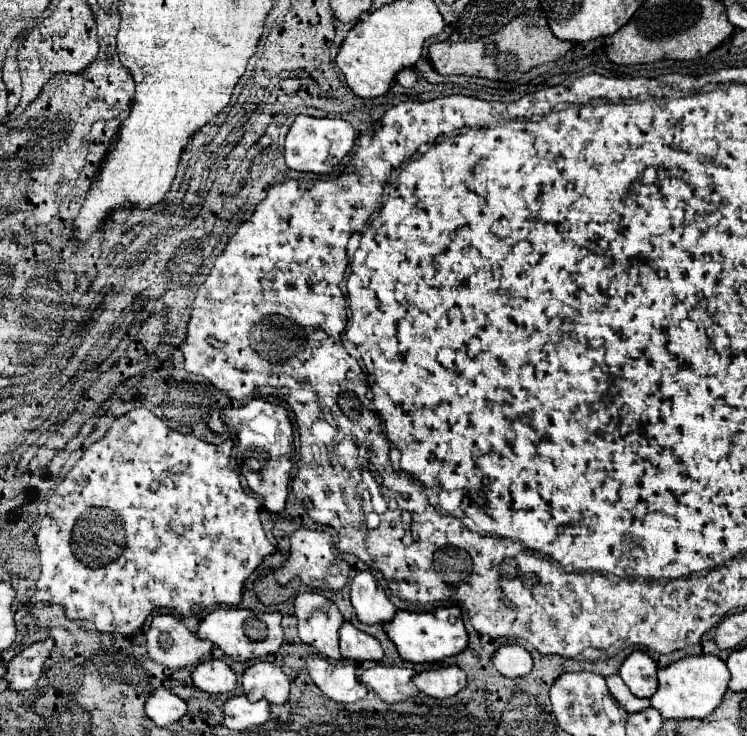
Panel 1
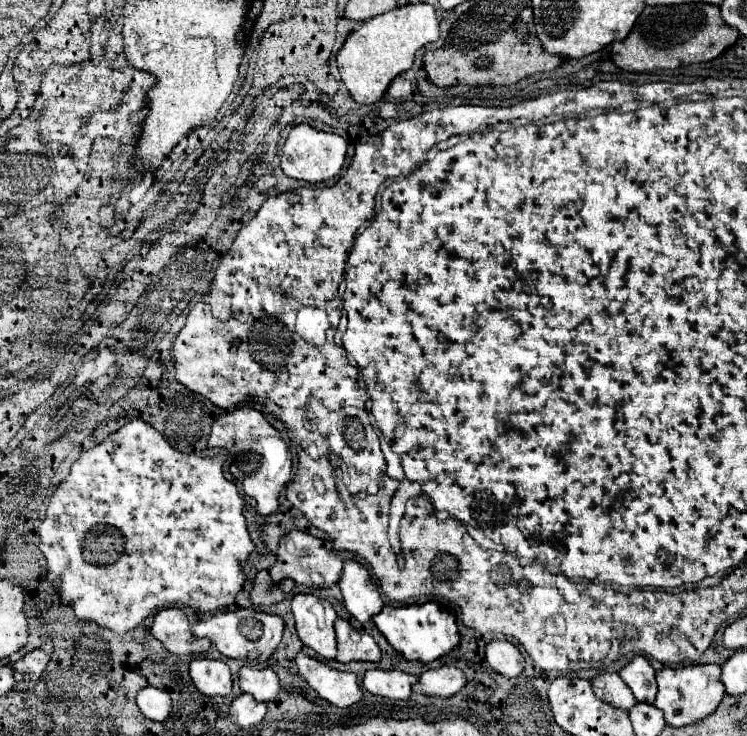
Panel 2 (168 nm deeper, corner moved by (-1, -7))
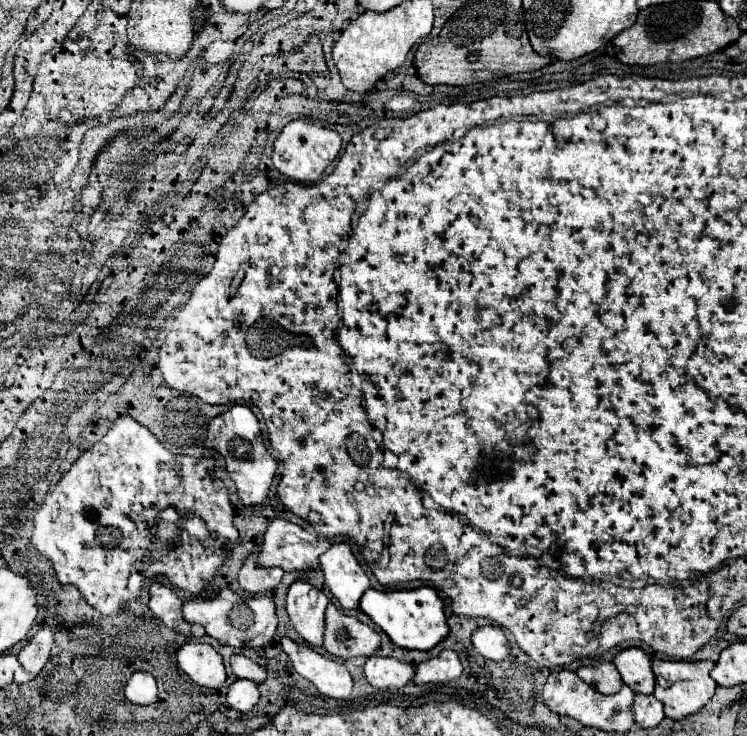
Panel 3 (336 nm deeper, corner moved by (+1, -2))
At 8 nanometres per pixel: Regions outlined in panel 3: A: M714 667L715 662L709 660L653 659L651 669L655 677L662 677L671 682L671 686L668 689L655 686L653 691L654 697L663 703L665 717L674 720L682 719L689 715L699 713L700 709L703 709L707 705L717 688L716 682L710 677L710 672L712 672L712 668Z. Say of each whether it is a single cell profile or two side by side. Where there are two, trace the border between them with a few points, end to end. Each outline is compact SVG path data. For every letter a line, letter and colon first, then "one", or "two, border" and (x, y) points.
A: one

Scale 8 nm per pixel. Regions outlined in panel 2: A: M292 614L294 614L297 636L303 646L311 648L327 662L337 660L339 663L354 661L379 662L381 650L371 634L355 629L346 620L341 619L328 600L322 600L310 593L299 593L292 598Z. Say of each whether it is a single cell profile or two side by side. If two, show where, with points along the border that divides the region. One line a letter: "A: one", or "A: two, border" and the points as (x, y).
A: two, border (339, 617), (333, 624), (337, 647), (335, 659)

